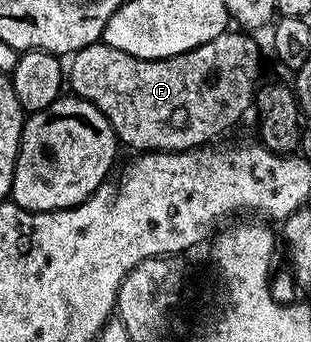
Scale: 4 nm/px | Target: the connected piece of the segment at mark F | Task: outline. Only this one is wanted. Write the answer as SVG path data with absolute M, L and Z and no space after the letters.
M227 32L216 36L216 40L208 40L208 44L200 44L195 50L189 50L183 54L177 54L171 58L137 58L128 52L124 52L117 45L106 46L105 41L94 42L88 48L78 50L72 55L68 62L68 86L70 86L75 95L90 102L93 106L102 113L105 118L110 121L111 128L123 147L131 146L134 152L173 152L175 150L192 150L195 148L205 147L207 144L213 143L214 138L221 130L226 130L229 126L234 126L242 118L242 113L245 112L256 98L256 87L259 85L260 77L258 78L258 46L253 42L253 37L247 36L245 33Z

